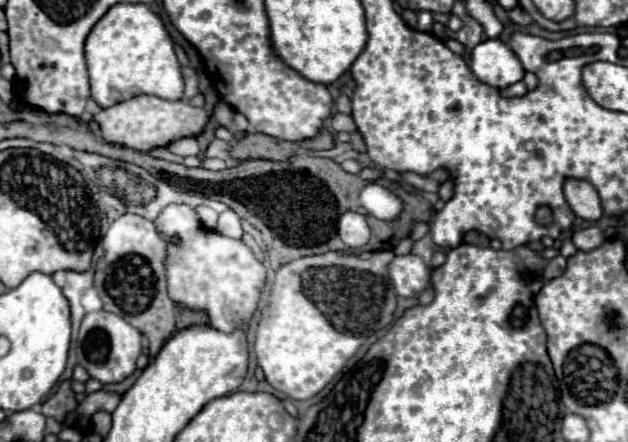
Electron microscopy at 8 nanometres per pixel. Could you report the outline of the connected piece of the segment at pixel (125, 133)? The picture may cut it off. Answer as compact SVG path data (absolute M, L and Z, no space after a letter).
M136 95L114 107L102 109L94 117L94 121L100 125L100 133L106 141L146 153L156 147L166 147L182 137L200 135L204 131L202 121L204 121L204 127L208 123L208 113L200 107L192 107L186 101L166 101L154 95Z

